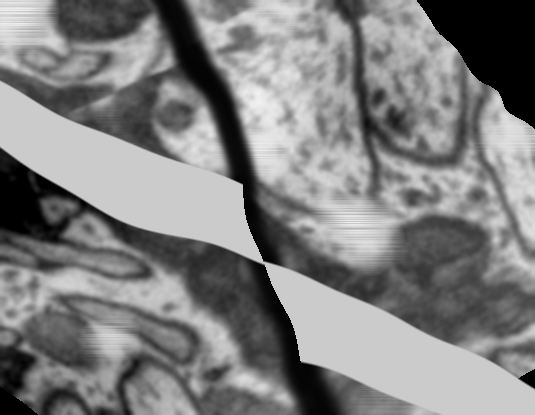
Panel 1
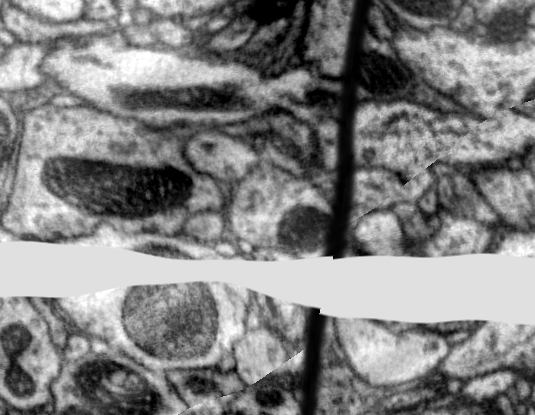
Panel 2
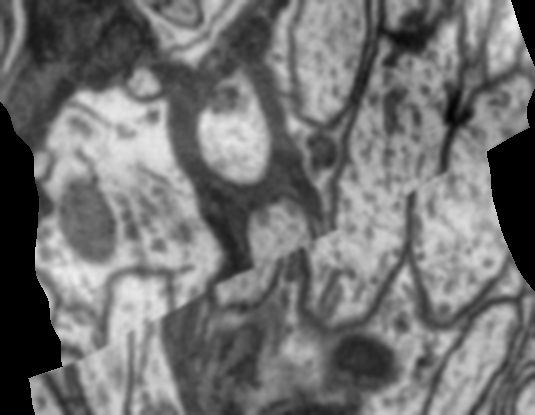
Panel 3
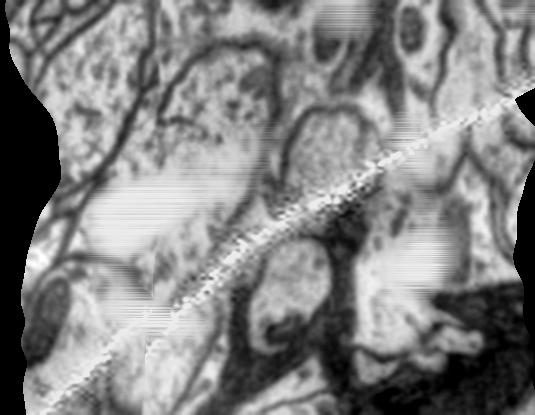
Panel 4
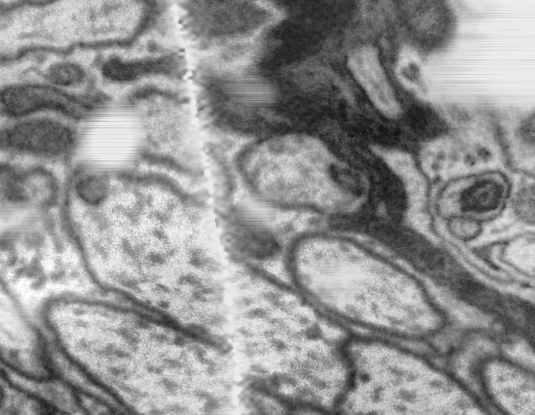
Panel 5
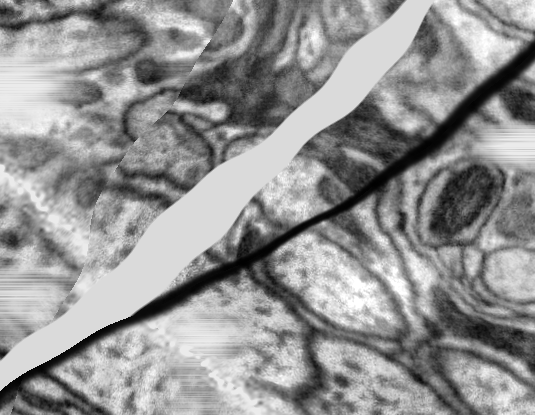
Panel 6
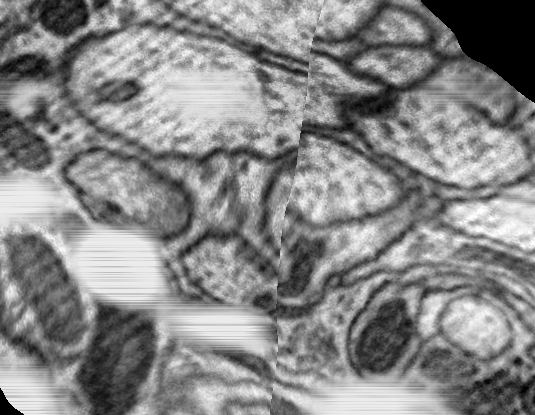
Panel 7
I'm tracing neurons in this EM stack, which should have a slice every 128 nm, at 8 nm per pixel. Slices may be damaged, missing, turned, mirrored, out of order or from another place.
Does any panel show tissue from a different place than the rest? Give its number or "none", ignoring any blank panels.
2

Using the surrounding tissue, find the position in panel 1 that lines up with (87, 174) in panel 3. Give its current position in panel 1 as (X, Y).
(72, 319)

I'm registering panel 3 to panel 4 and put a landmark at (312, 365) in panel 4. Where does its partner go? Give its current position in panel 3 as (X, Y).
(184, 90)

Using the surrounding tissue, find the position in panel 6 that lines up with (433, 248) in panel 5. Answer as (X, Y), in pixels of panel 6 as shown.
(426, 261)

